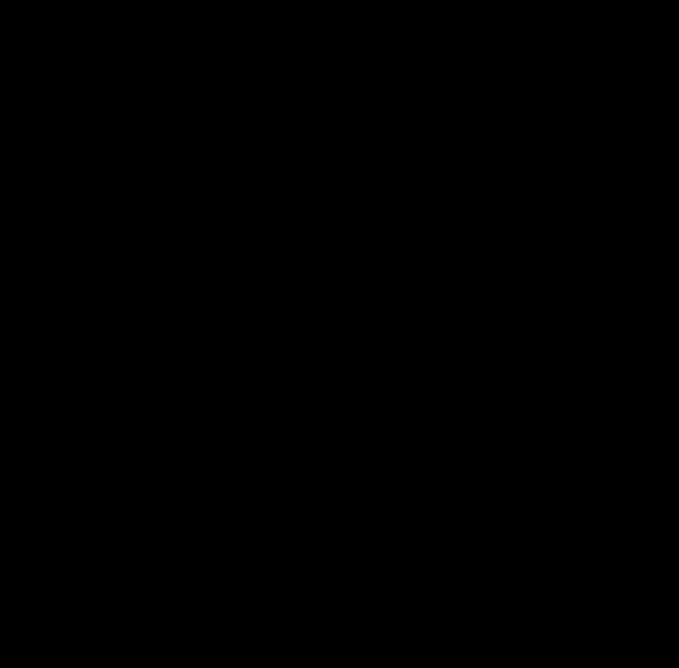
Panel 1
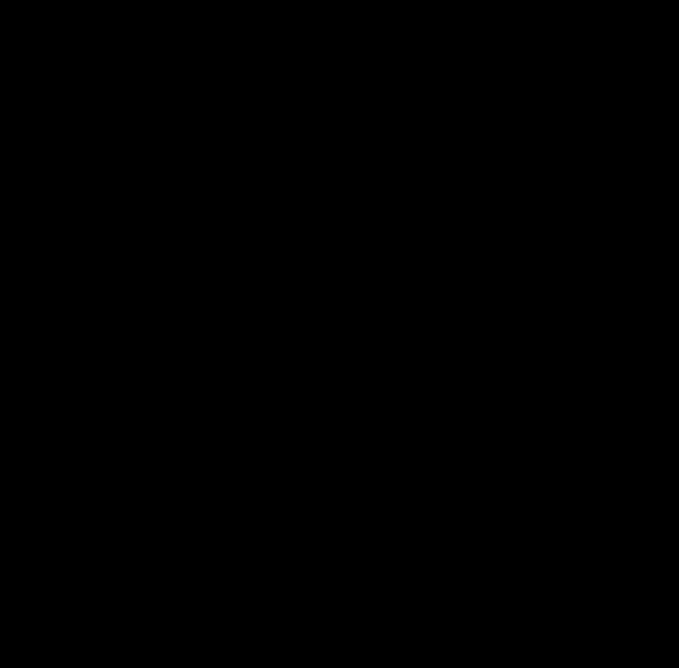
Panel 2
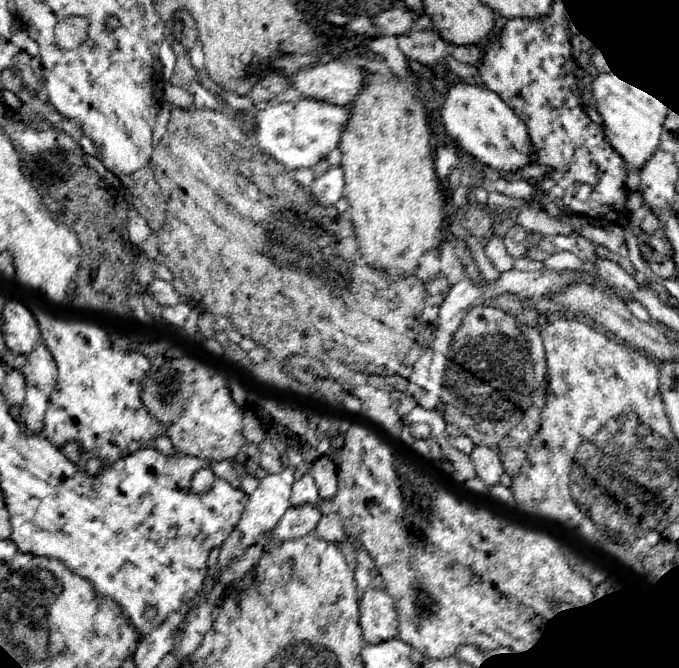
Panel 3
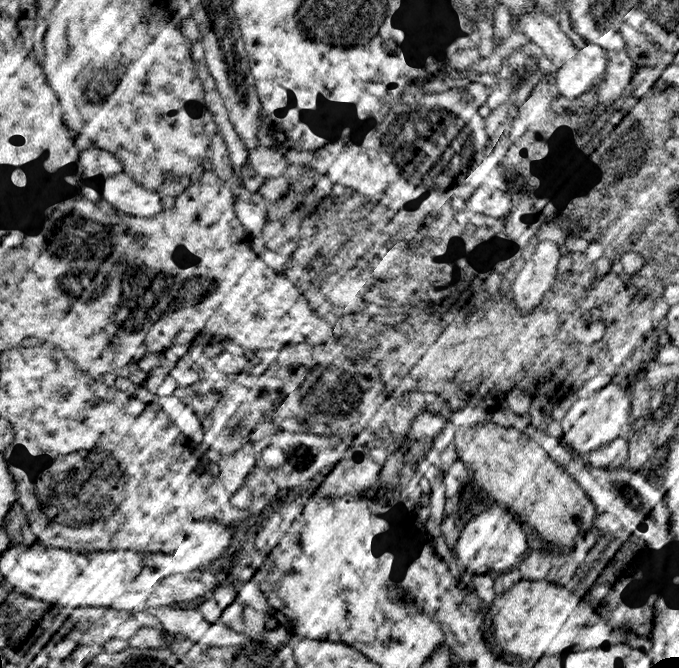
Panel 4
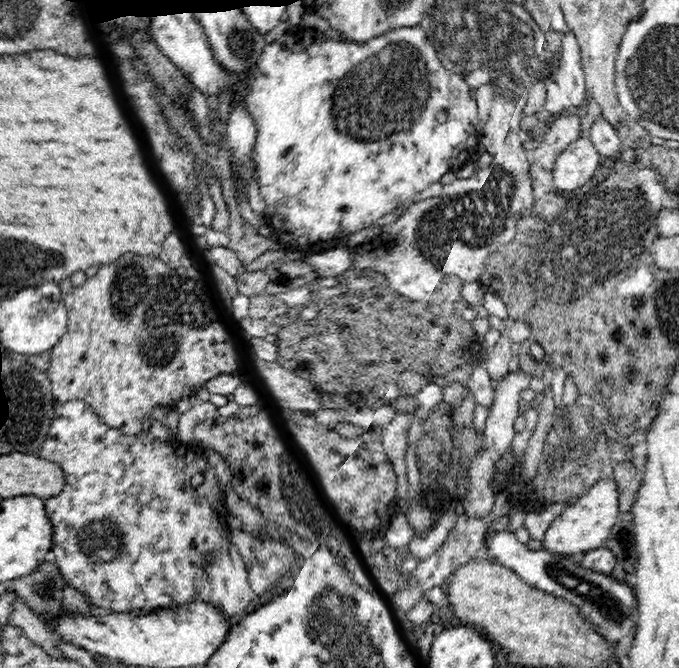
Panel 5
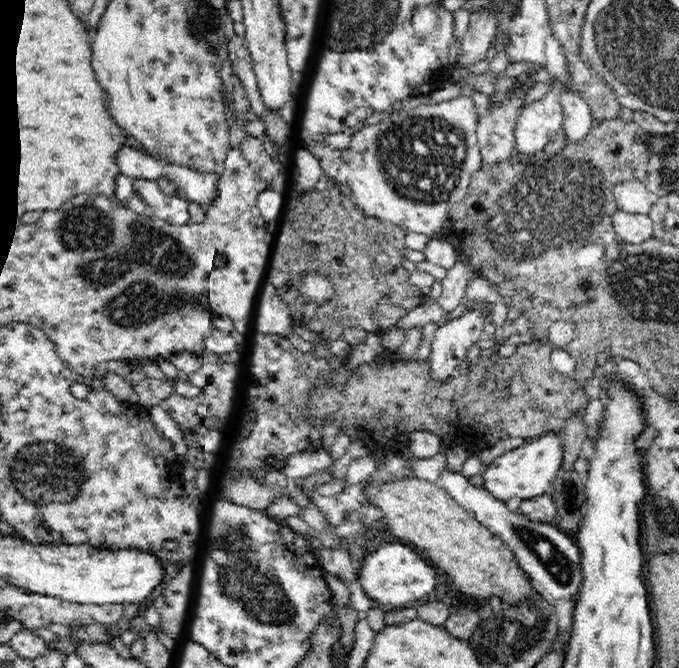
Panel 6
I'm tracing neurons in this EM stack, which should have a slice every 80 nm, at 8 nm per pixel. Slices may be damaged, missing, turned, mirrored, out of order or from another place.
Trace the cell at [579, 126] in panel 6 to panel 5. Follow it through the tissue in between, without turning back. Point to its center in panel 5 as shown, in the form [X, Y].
[602, 134]

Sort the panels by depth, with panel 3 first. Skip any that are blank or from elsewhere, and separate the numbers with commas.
3, 4, 6, 5

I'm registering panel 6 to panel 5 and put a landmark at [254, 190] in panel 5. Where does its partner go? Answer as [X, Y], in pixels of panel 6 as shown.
[282, 82]

